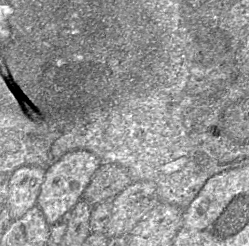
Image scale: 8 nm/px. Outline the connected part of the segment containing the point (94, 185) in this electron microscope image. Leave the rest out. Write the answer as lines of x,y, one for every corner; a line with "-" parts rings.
102,164
93,174
82,198
92,206
111,200
132,183
128,171
119,164

